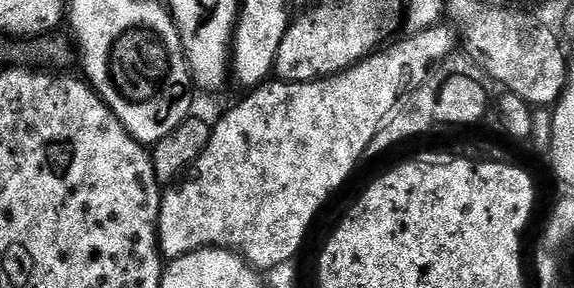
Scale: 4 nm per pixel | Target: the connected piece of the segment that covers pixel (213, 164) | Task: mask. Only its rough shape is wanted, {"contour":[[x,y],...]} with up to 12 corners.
{"contour":[[431,37],[275,79],[162,194],[162,256],[284,266]]}

